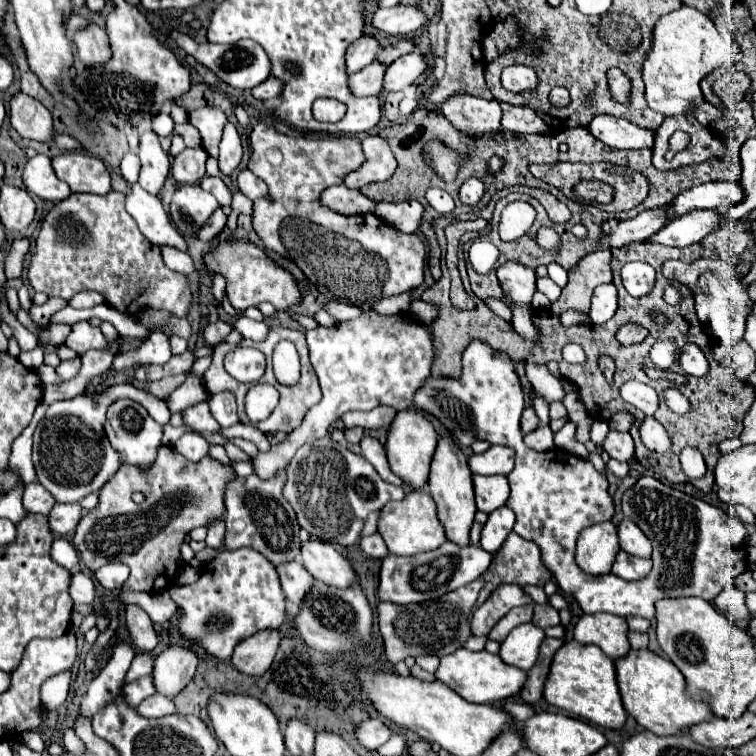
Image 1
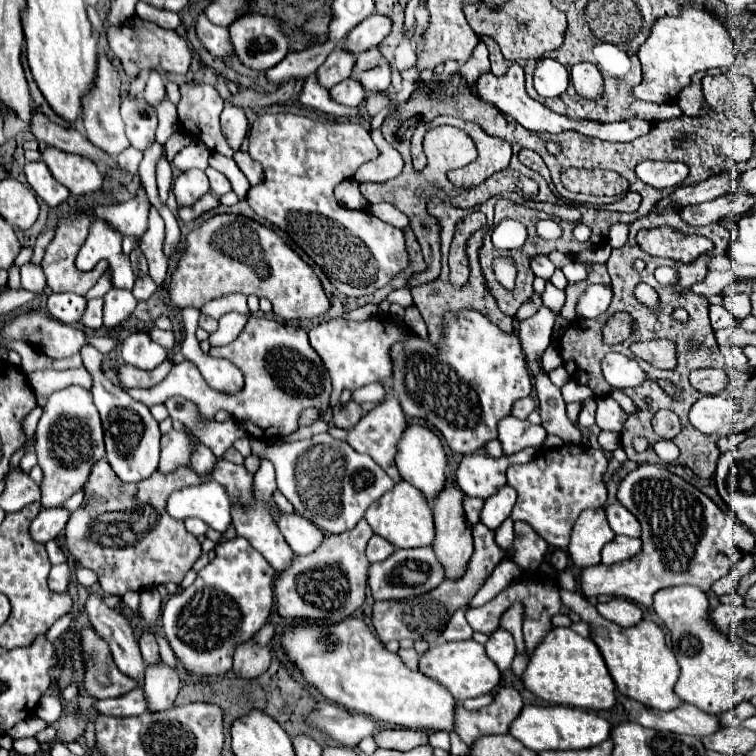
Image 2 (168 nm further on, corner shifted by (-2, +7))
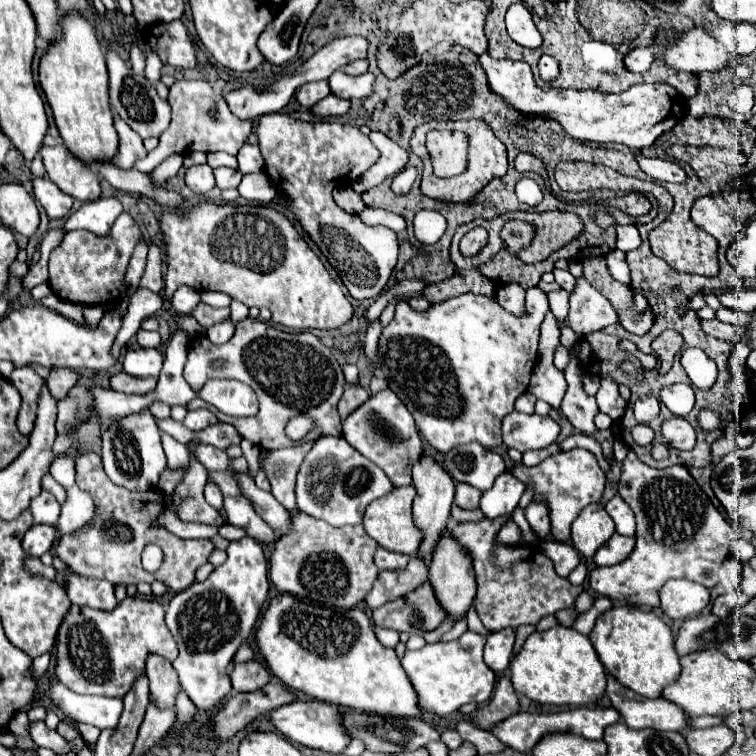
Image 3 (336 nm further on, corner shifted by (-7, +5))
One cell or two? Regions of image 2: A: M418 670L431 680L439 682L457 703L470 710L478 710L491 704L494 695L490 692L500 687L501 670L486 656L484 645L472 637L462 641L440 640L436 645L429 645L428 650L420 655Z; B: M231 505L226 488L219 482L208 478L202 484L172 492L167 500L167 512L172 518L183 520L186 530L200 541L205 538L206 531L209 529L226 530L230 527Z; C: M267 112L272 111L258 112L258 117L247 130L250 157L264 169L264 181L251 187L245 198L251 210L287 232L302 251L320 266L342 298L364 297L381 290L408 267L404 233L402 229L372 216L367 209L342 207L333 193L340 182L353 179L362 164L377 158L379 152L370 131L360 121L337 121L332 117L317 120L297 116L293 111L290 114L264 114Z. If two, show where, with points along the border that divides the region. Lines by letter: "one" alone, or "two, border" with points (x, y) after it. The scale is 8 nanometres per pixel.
A: two, border (489, 693), (466, 698), (460, 702)
B: two, border (183, 520), (186, 517), (195, 516), (202, 519), (209, 528)
C: one

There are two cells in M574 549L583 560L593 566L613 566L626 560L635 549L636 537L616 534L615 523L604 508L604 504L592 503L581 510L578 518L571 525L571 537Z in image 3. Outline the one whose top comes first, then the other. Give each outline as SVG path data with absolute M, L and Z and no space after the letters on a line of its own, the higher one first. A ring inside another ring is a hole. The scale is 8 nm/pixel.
M592 503L581 510L571 525L572 545L583 560L591 563L595 554L607 540L616 534L615 523L604 504Z
M613 534L606 544L599 548L599 551L592 559L593 566L613 566L620 564L626 560L628 556L635 549L636 537L620 536L620 534Z

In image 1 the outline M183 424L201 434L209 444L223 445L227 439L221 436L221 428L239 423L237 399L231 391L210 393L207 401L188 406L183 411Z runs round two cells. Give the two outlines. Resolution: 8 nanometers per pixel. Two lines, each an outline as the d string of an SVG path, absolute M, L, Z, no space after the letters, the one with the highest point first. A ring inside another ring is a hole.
M231 391L210 393L207 403L210 412L220 428L232 427L239 423L237 415L237 399Z
M207 401L188 406L183 411L183 424L189 425L197 434L201 434L209 444L223 445L227 439L221 436L218 422L212 417Z

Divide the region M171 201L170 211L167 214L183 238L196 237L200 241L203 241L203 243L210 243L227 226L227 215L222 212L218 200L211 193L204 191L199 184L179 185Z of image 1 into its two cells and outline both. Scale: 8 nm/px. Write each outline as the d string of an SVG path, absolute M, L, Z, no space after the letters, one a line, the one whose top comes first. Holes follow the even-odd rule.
M199 184L179 185L171 201L167 214L183 238L197 238L205 221L221 208L216 197L204 191Z
M222 208L216 209L212 217L205 221L202 229L198 232L197 239L203 243L210 243L212 239L218 237L227 226L227 215L222 212Z

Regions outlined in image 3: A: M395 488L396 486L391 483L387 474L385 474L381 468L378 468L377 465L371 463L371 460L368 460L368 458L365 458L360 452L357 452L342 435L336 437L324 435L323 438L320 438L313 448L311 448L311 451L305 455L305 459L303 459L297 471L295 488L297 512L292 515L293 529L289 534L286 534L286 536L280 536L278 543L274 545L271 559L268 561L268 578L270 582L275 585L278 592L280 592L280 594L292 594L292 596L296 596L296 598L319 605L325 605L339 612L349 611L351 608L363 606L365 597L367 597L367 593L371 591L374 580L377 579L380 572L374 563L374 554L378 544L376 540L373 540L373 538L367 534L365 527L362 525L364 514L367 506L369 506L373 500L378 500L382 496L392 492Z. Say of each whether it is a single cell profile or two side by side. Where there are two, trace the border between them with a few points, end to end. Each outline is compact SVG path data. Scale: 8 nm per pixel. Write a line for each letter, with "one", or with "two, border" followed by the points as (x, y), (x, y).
A: two, border (297, 511), (300, 510), (312, 517), (322, 519), (334, 527), (361, 524)

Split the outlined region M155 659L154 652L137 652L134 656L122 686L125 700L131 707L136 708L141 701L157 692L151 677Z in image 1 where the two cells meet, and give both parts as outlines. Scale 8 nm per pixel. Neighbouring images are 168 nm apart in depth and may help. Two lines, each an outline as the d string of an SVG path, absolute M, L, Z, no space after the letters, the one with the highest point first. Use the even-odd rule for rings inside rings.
M137 652L126 673L123 686L129 685L141 677L151 676L155 659L156 654L154 652Z
M151 676L141 677L129 685L122 686L122 690L128 705L135 708L140 705L141 701L145 701L147 697L157 692Z

